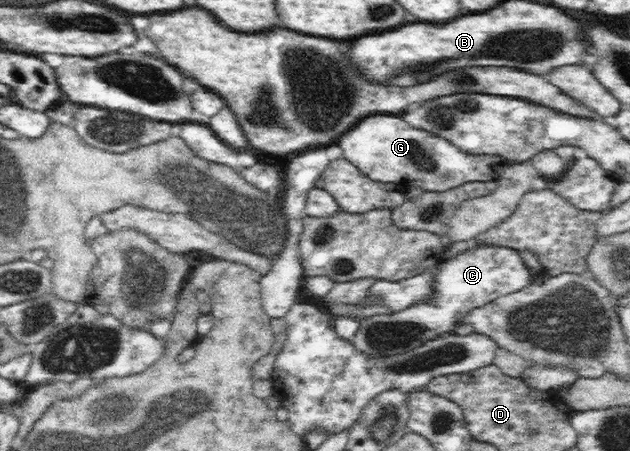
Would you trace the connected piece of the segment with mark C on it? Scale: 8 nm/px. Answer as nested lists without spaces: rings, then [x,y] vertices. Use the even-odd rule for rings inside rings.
[[[506,247],[470,248],[454,257],[441,259],[441,271],[435,283],[435,301],[419,303],[403,311],[366,317],[353,337],[355,349],[365,357],[391,357],[415,349],[418,345],[439,335],[454,331],[458,317],[470,309],[487,305],[498,297],[523,289],[531,284],[531,273],[517,251]]]

